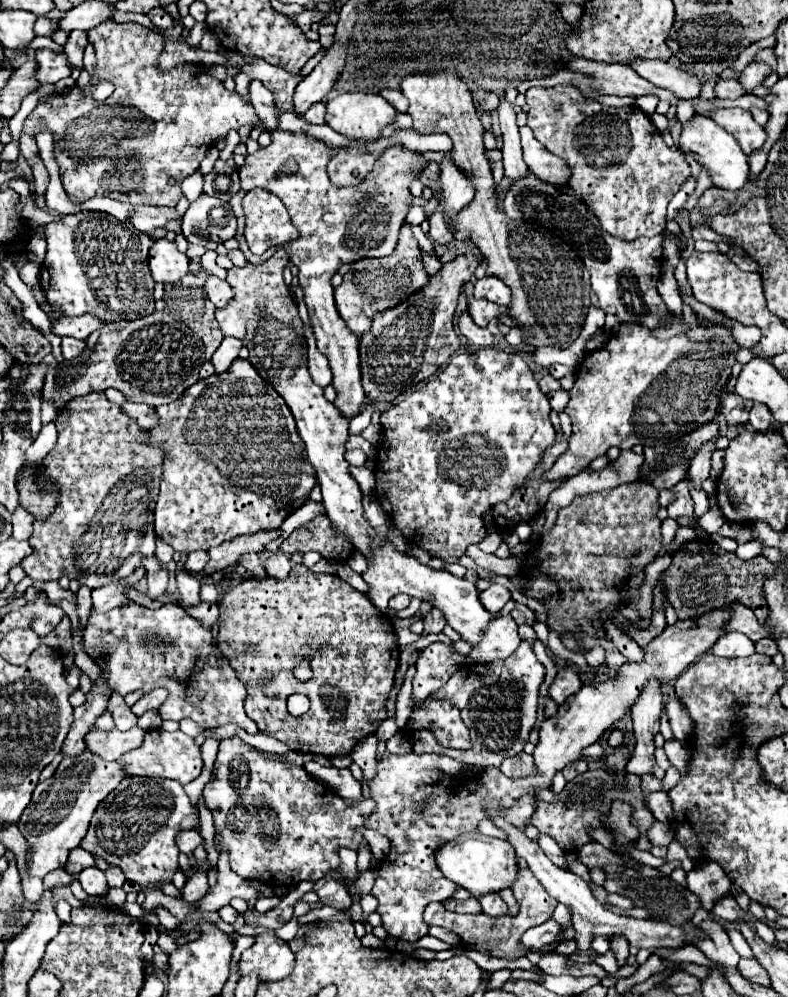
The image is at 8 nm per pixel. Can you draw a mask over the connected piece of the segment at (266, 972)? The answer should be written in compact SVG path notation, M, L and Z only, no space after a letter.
M274 931L256 935L254 945L242 953L242 975L260 971L260 981L280 981L294 969L294 953L288 951L288 943L278 939Z

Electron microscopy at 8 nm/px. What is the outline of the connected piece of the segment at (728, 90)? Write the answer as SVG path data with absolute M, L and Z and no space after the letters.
M720 79L716 85L716 97L718 99L738 99L744 93L746 91L738 79Z

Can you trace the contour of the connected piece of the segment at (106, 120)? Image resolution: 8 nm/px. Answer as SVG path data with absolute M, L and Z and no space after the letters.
M104 21L88 31L88 39L94 45L98 59L96 75L112 81L116 87L114 93L106 101L92 101L90 89L86 99L82 99L82 93L74 89L66 97L52 97L38 105L24 123L24 131L30 135L36 135L42 131L42 127L48 127L54 133L54 155L60 167L64 189L74 203L82 203L100 195L132 205L176 207L182 197L180 181L198 171L200 161L214 139L226 137L230 129L238 129L242 125L258 127L262 123L252 105L248 105L236 91L228 91L208 71L200 69L202 65L180 63L162 73L158 69L158 55L162 53L166 41L162 35L138 23Z

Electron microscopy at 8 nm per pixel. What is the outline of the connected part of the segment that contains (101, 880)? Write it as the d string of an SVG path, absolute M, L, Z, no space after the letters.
M88 867L88 869L80 871L78 879L80 879L82 889L84 889L88 895L94 895L94 897L104 897L104 895L108 893L106 877L104 877L104 873L102 873L98 867Z

